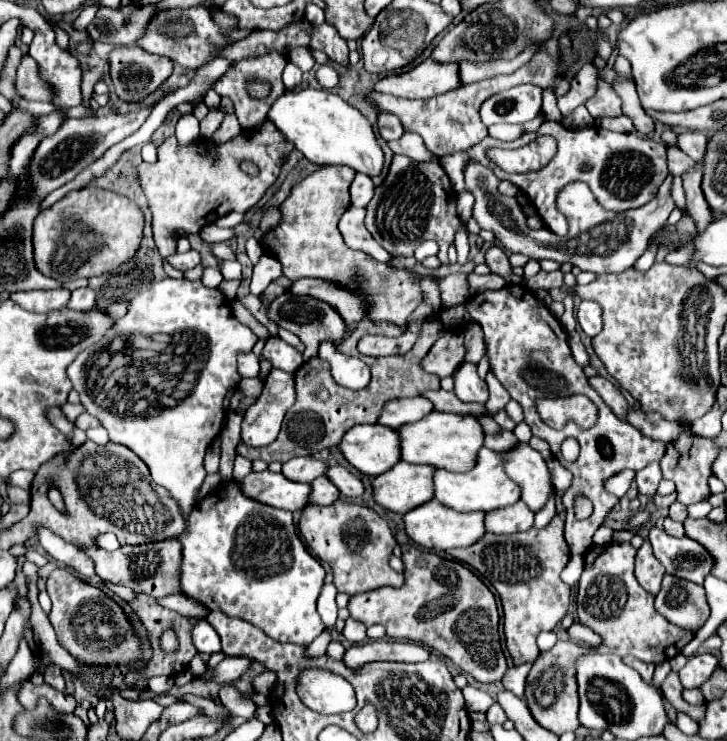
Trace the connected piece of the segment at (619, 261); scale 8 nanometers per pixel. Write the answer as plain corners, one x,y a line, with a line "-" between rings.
475,160
467,162
467,168
463,168
465,174
465,188
475,196
473,204
473,218
481,226
481,230
491,230
495,238
507,248
509,252
521,252
529,258
549,258
555,262
569,262
583,272
595,272
595,274
607,274
607,272
623,272
635,264
635,260
647,250
649,240
665,226
671,210
675,208
675,202
671,200
669,186
671,176
663,182
657,196
635,210
627,212
607,212
603,210
597,200
593,198
591,190
583,182
571,182
567,184
559,194
561,196
577,196
577,210
571,212
571,216
577,216
571,220
571,232
565,238
559,238
555,234
547,234
545,228
541,230
529,230
525,226
525,216
521,212
521,206
515,198
503,196
499,192
501,180
493,174
491,168
483,164
475,164

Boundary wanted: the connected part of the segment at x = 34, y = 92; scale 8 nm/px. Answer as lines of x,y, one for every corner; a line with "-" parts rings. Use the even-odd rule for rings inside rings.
25,54
19,68
17,68
17,78
15,78
15,90
17,96
25,98
25,100
39,100
39,102
47,102
51,100
49,88
47,84
43,84
43,80
37,74
37,64
35,60

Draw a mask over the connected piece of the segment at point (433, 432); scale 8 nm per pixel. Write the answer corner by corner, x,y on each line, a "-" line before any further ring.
431,410
423,420
405,424
397,430
401,444
401,458
411,464
427,464
433,468
445,468
449,472
465,472
473,468
479,448
483,446
483,430
475,416
447,414

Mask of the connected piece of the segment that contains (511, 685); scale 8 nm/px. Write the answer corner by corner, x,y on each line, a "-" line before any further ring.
531,662
521,664
521,666
511,666
511,668
507,670
507,674
503,676
503,680
501,680
501,682
503,682
503,686
505,686
505,690
509,690
509,692
513,692
515,696
523,698
525,678
527,678
529,670
531,670

